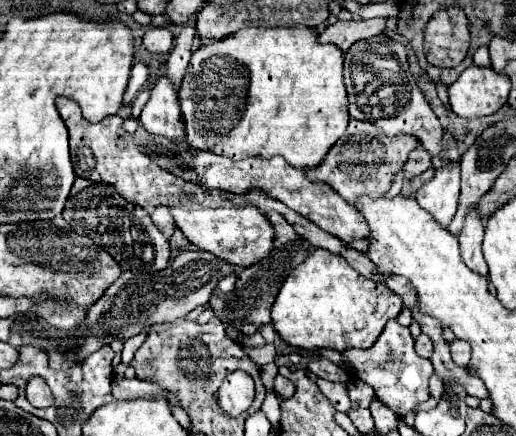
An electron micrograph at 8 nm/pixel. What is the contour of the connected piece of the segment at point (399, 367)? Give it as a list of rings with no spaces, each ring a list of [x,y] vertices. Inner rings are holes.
[[[390,320],[372,348],[368,348],[368,350],[352,348],[352,350],[342,352],[342,356],[350,362],[356,378],[370,384],[376,392],[376,398],[384,406],[388,406],[396,416],[406,416],[410,412],[416,412],[420,402],[430,398],[428,380],[430,380],[430,374],[434,372],[434,368],[432,368],[430,360],[420,358],[414,352],[412,342],[414,342],[414,338],[412,338],[410,330],[400,326],[396,320]]]

